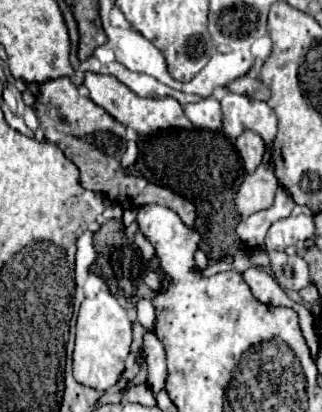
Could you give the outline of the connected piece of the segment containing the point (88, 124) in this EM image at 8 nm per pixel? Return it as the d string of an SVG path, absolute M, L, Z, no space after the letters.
M56 78L56 80L42 82L38 86L36 114L40 118L40 126L46 134L46 140L56 144L64 152L64 156L78 166L80 182L86 190L98 192L108 200L114 200L124 210L138 208L144 204L162 204L174 210L184 220L184 224L188 226L194 224L196 210L192 202L174 194L168 188L146 190L146 186L150 184L146 178L130 176L124 172L120 158L126 152L126 138L124 138L126 128L120 122L116 122L104 108L94 104L88 96L80 94L70 78Z

